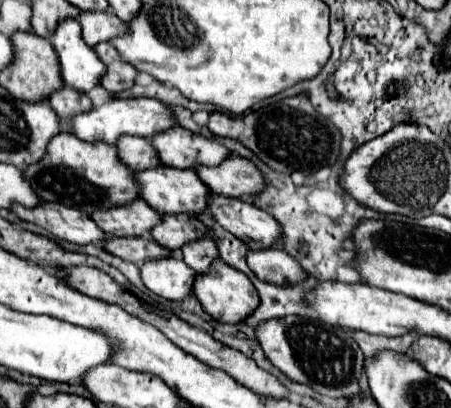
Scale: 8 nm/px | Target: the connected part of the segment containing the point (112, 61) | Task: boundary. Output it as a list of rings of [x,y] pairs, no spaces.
[[[101,42],[99,46],[95,46],[95,52],[107,66],[107,74],[103,76],[103,82],[101,82],[103,88],[107,88],[109,92],[123,92],[135,86],[137,70],[129,62],[121,60],[119,52],[113,48],[111,42]]]

